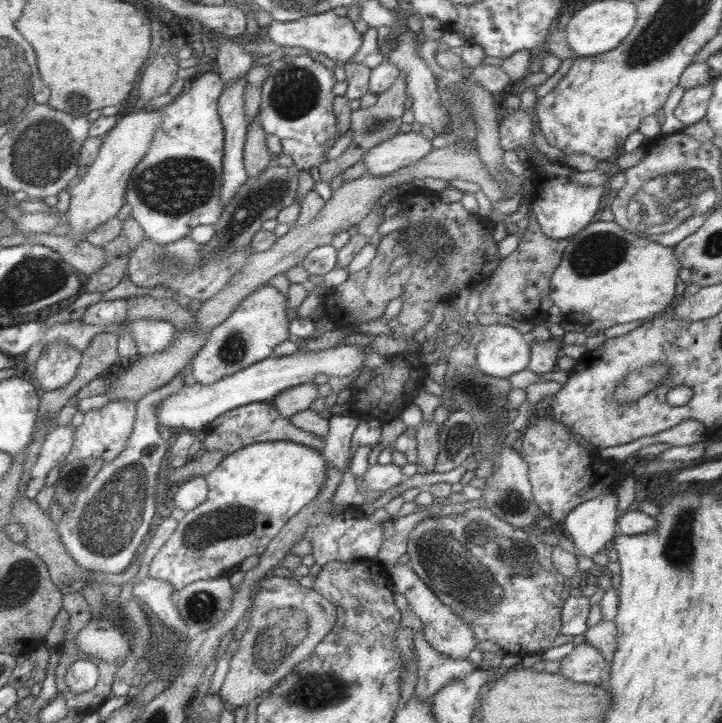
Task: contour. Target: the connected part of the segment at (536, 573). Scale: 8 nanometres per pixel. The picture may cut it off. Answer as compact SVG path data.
M482 505L477 508L464 510L460 513L447 514L441 516L428 517L418 522L412 531L410 531L406 542L406 553L409 555L407 565L410 569L429 587L431 593L444 605L457 613L462 618L463 622L471 625L474 637L479 641L489 640L497 644L506 654L516 655L519 657L529 656L537 652L544 652L547 644L560 634L561 630L561 609L568 598L567 583L564 577L557 572L555 566L552 565L550 559L551 545L539 540L539 536L533 536L528 533L528 530L515 529L511 524L504 522L501 518L496 518L494 514L485 509Z

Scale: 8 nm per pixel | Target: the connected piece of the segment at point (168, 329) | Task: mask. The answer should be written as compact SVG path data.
M139 319L133 323L126 320L121 324L133 337L136 344L138 356L147 356L162 352L174 339L176 328L167 321L151 319Z

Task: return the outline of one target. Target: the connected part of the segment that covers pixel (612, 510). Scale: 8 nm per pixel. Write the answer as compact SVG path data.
M601 494L575 506L562 520L563 533L585 558L604 551L603 545L614 538L617 501L614 494Z

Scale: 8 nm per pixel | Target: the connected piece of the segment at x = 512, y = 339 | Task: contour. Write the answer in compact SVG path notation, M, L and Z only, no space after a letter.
M491 324L478 329L477 369L487 376L507 378L528 366L530 340L514 327Z

